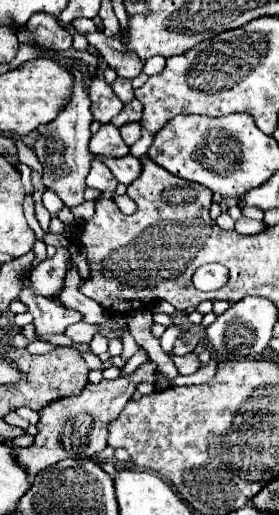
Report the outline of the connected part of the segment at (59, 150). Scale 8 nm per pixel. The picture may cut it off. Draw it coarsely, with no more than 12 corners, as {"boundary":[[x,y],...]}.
{"boundary":[[81,71],[55,121],[39,127],[33,151],[43,185],[67,207],[81,205],[93,155],[93,115]]}

